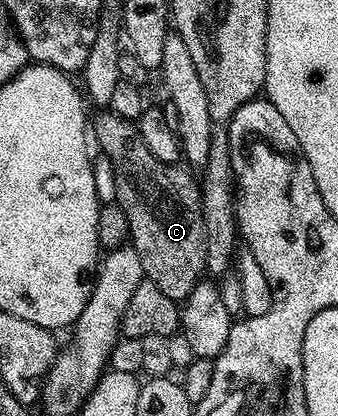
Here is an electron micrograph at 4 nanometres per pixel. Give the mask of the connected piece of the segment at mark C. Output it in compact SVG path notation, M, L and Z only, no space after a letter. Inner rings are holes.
M103 113L93 123L93 139L99 142L98 150L107 156L113 165L113 177L117 181L115 202L125 213L129 221L129 243L135 248L141 259L146 282L157 285L165 297L176 301L186 301L189 293L205 275L205 229L203 228L203 206L201 205L201 187L190 175L190 170L182 171L182 166L163 163L143 144L139 128L130 119L123 119L114 113Z

